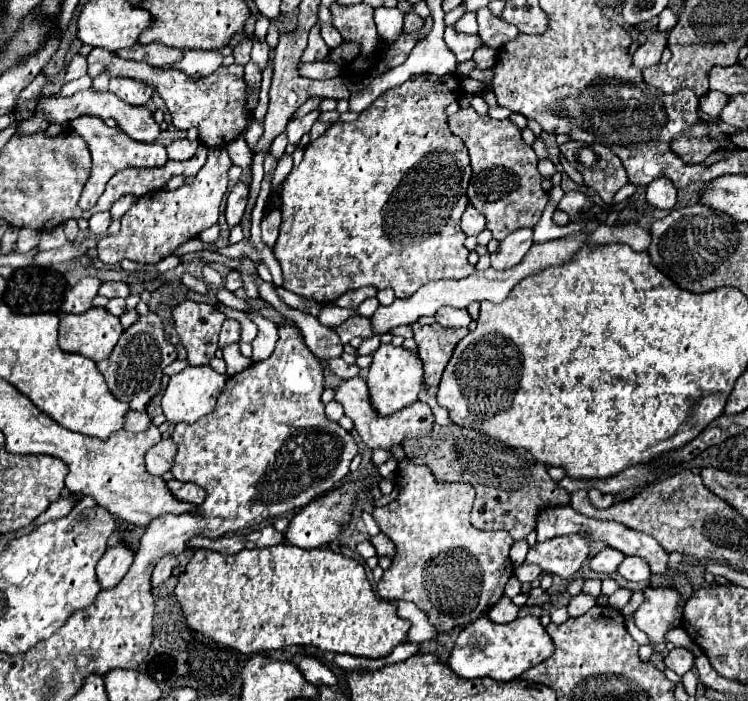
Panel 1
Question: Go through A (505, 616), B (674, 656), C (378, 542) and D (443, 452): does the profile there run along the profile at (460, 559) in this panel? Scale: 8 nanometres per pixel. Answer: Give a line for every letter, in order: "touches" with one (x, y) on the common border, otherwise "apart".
A: touches (496, 603)
B: apart
C: touches (391, 541)
D: touches (473, 500)

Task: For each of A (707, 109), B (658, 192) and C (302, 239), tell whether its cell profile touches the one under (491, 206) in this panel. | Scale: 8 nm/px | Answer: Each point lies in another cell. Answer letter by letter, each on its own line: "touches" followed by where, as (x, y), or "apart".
A: apart
B: apart
C: touches (468, 157)

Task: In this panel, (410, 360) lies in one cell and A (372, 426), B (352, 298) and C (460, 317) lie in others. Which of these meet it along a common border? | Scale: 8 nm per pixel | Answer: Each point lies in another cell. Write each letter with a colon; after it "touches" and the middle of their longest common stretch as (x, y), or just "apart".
A: touches (374, 409)
B: apart
C: apart

